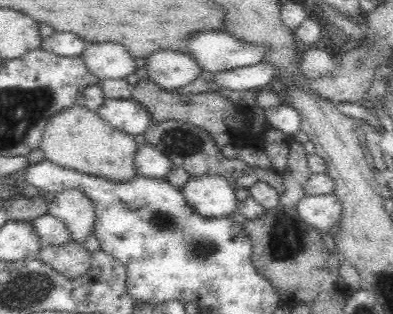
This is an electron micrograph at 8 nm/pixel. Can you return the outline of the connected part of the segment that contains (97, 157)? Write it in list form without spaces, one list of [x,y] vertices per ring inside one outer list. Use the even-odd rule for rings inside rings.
[[[74,104],[50,118],[39,148],[44,151],[44,158],[62,168],[99,176],[112,182],[128,182],[137,175],[134,156],[138,145],[134,137],[112,127],[97,111]]]

